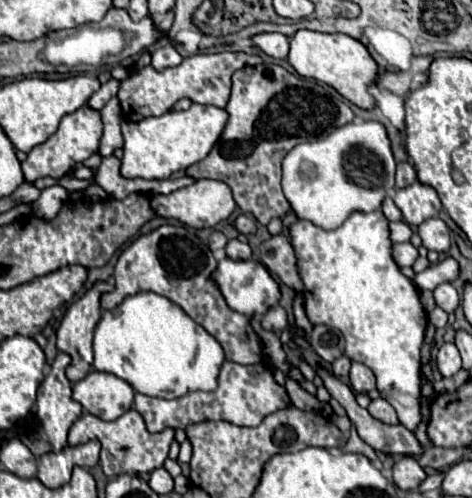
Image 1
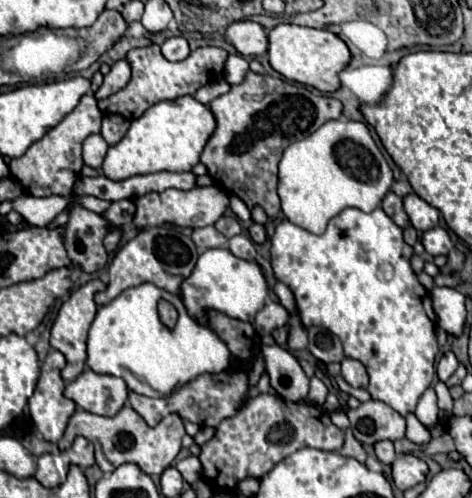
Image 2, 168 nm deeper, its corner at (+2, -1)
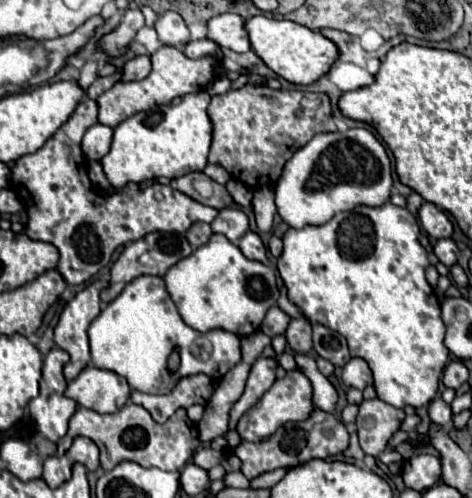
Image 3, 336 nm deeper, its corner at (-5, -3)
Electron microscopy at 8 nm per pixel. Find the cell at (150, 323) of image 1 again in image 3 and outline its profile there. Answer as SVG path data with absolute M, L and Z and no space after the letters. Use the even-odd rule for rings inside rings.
M161 276L133 278L123 292L111 300L89 326L91 364L111 370L127 378L129 386L147 394L169 392L179 378L193 374L207 374L215 380L225 376L241 360L241 342L237 334L225 330L211 330L207 334L187 326L179 310L165 290ZM179 348L179 370L171 376L167 360Z

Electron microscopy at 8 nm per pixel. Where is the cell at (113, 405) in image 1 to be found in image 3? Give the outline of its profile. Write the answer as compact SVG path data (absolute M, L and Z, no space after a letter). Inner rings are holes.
M87 366L75 380L67 384L65 394L85 408L101 414L111 414L125 406L131 388L119 374Z

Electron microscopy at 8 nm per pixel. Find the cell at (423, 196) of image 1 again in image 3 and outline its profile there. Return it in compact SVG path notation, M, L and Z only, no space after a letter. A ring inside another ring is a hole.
M425 202L419 210L419 222L423 226L423 230L431 236L431 238L451 238L453 234L453 224L447 218L447 214L437 208L435 204Z

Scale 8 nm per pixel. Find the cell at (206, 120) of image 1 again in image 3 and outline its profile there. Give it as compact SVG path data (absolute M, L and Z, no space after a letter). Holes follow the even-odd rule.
M195 92L187 94L183 98L173 100L171 104L155 106L149 110L143 110L139 114L133 114L131 118L123 120L113 128L113 140L109 152L101 158L103 172L113 188L123 188L127 182L145 182L151 178L179 178L189 172L203 172L207 164L207 154L211 146L211 120L207 116L209 106L209 94L207 92Z

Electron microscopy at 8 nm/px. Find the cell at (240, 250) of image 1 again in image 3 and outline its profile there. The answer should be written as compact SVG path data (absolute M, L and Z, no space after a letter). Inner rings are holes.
M249 230L249 232L239 240L237 246L241 248L241 252L243 252L247 258L267 264L267 248L265 248L265 244L261 242L261 238L259 238L255 232Z

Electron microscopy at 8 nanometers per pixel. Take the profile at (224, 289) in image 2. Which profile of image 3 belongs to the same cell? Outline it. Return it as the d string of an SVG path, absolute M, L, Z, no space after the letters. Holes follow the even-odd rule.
M213 234L207 244L193 250L191 258L171 266L165 274L165 284L185 324L199 332L227 330L237 336L249 336L259 330L263 316L279 300L275 270L245 258L223 234Z

